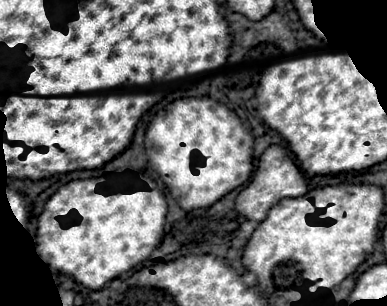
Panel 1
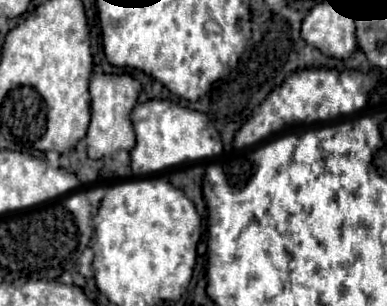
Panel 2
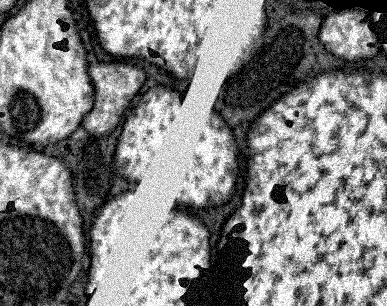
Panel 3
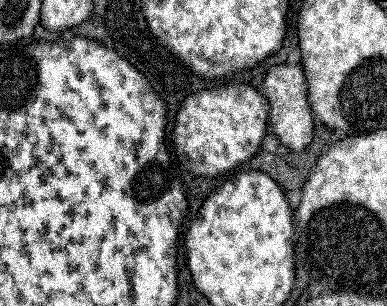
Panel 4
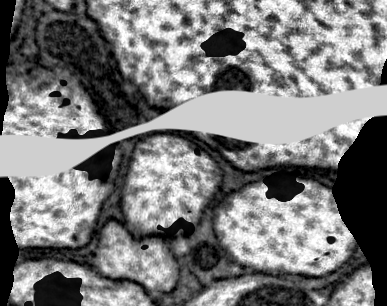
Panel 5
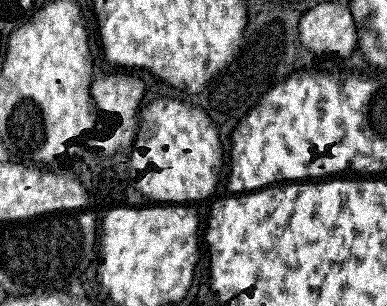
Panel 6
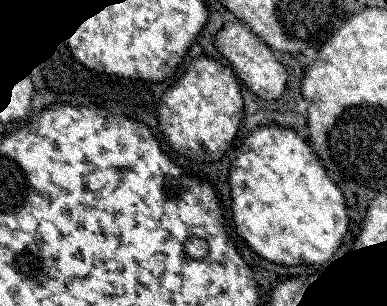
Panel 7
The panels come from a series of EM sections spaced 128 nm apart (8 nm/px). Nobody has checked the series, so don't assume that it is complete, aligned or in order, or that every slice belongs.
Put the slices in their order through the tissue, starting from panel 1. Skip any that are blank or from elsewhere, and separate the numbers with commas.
1, 3, 6, 2, 5, 4, 7

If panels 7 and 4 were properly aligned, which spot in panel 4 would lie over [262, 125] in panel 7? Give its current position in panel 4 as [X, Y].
[266, 166]

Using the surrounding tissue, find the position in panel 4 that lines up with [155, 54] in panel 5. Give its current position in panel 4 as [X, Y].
[115, 107]

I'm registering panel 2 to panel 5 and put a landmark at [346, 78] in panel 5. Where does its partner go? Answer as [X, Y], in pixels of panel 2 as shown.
[268, 290]

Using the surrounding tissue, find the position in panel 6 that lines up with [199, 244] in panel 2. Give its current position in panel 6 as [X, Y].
[202, 241]

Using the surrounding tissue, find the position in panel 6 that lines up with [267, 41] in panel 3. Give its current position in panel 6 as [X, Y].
[249, 41]

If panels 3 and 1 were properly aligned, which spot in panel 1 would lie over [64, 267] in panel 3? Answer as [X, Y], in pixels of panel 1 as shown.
[130, 301]

